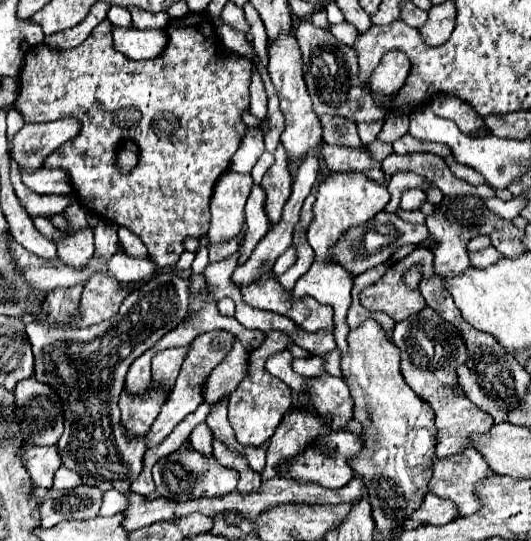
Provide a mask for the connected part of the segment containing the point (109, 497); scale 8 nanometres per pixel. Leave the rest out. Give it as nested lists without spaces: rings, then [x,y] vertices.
[[[111,489],[103,494],[99,515],[103,517],[121,513],[128,507],[128,499],[125,493]]]

